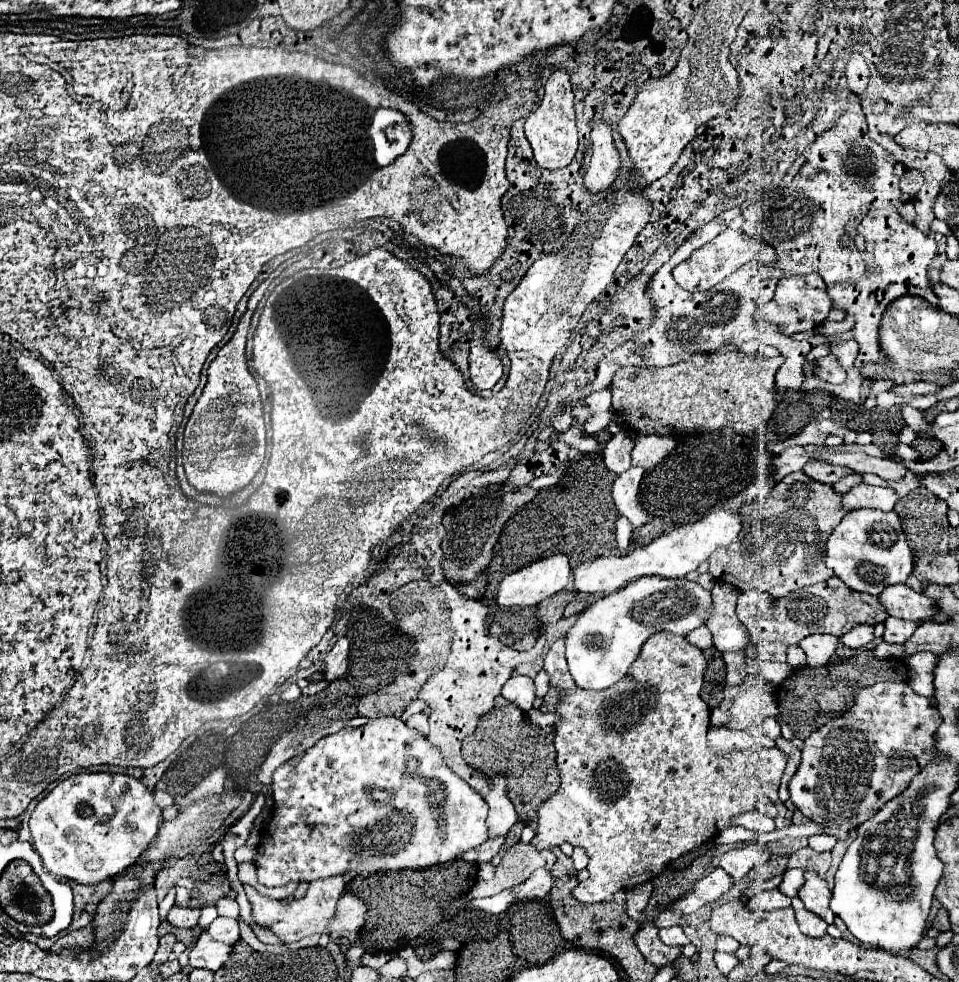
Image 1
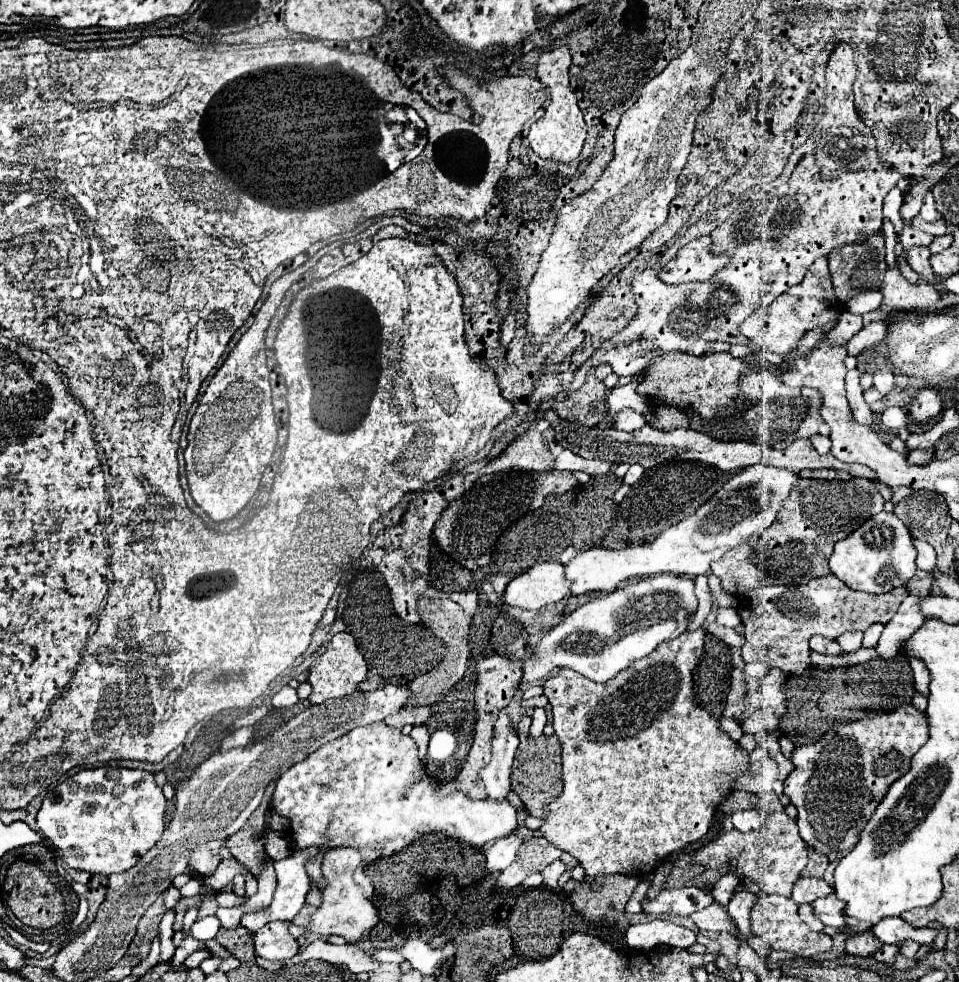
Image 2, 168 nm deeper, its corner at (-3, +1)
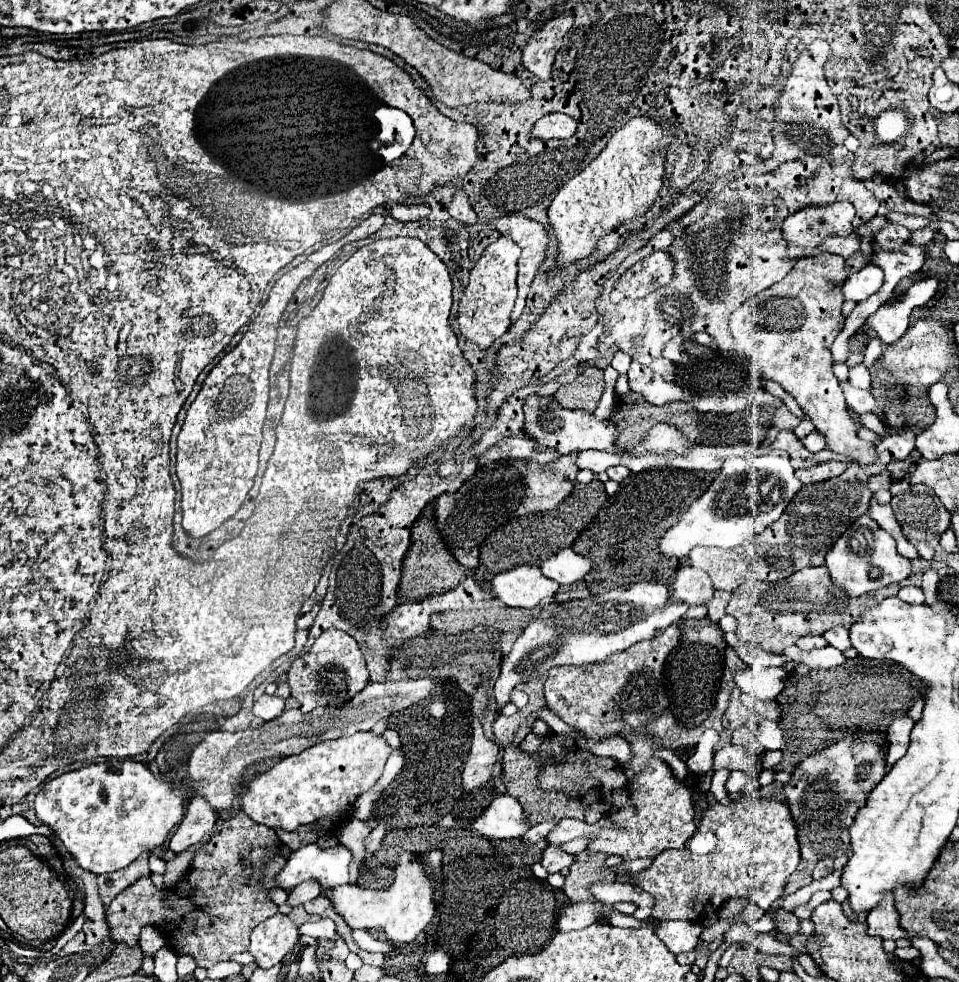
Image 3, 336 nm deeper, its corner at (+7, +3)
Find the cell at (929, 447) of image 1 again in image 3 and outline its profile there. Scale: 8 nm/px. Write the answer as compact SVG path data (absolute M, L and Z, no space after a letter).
M908 457L908 459L902 459L902 461L892 461L892 463L888 465L890 477L892 477L894 481L900 481L900 479L904 479L904 477L910 473L912 465L914 465L914 459L912 459L912 457Z

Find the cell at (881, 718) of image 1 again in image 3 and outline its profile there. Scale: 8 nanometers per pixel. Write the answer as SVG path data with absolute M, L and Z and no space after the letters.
M852 733L796 765L790 781L782 787L782 795L786 797L792 821L798 829L802 859L816 863L826 857L834 859L848 853L848 829L852 827L862 801L866 801L866 793L870 793L870 789L874 789L874 785L886 775L886 751L886 733Z

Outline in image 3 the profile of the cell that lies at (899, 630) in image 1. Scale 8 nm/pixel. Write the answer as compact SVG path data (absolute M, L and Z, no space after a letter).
M902 587L900 591L898 591L898 597L902 599L902 601L906 601L906 603L912 603L912 605L922 605L924 603L924 593L922 593L922 589L920 587Z

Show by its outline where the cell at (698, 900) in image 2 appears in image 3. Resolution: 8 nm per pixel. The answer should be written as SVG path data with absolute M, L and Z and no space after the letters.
M594 883L590 891L602 903L636 903L638 909L633 914L636 919L648 919L654 907L654 897L650 897L650 893L630 883Z

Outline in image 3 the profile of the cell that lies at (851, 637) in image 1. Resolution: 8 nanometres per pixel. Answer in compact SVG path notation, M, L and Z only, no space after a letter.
M834 627L834 629L826 631L824 637L826 637L828 645L832 645L832 647L836 647L836 649L840 649L840 651L846 651L846 649L852 647L852 643L850 643L850 633L848 633L846 627Z

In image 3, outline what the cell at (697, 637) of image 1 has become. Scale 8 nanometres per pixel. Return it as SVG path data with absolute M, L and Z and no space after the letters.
M682 567L673 583L674 600L688 605L707 605L714 595L710 577L696 567Z

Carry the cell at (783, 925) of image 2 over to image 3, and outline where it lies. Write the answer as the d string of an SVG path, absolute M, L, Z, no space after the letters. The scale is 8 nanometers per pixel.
M778 907L776 911L772 911L772 917L774 917L774 931L776 931L776 939L782 939L786 937L788 941L792 941L794 937L798 937L800 933L800 921L794 913Z

